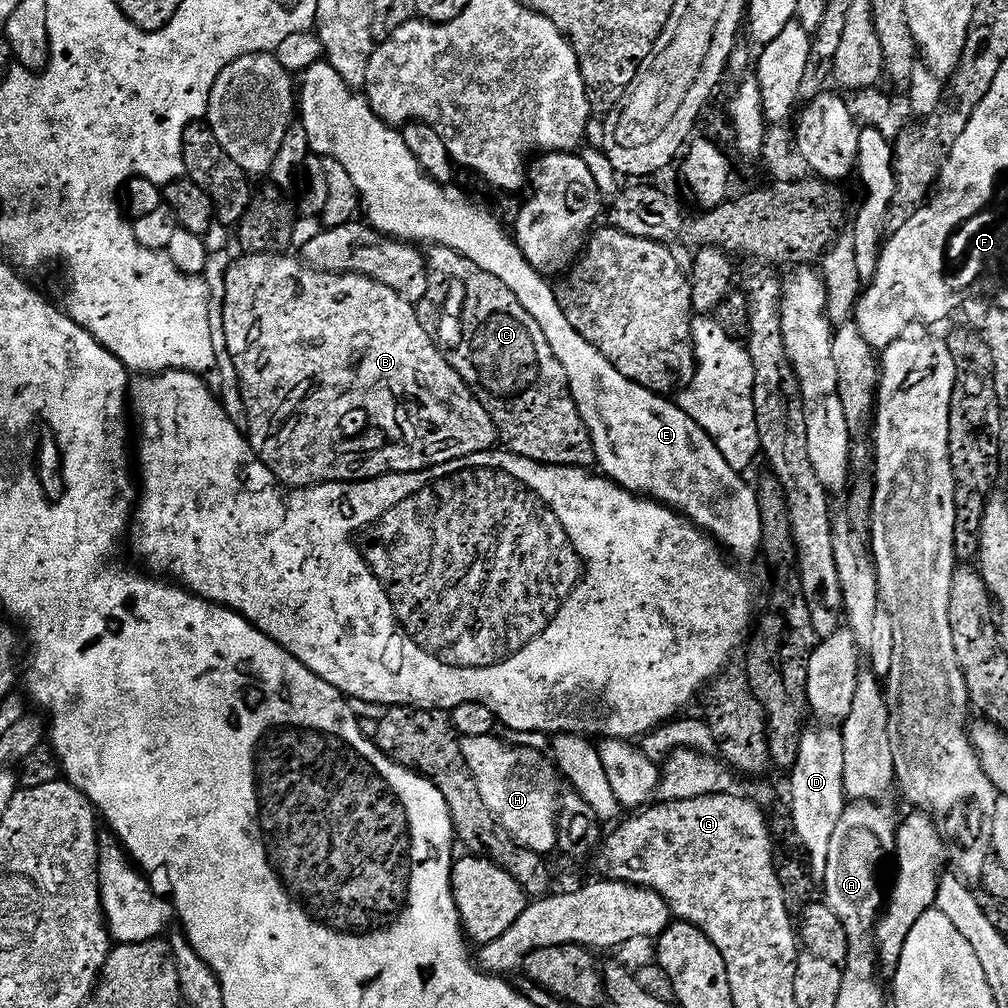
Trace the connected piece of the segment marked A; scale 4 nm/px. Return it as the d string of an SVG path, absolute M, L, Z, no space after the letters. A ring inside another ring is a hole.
M852 802L845 807L842 818L834 830L834 838L830 838L830 858L826 862L826 874L822 877L824 884L823 903L846 926L851 925L851 920L859 916L868 916L876 908L876 899L880 896L880 888L876 885L876 871L884 859L891 857L896 851L896 832L898 820L895 820L886 809L880 808L876 802Z

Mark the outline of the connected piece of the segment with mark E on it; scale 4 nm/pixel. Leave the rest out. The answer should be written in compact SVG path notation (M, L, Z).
M321 62L305 70L301 80L304 81L301 84L299 81L298 84L298 120L306 130L309 149L321 158L336 159L346 168L346 173L350 174L351 181L357 187L362 212L368 215L367 223L389 238L399 238L405 242L425 240L425 245L441 244L464 255L474 262L474 266L486 270L486 274L494 274L498 282L506 282L514 298L522 302L522 310L526 310L526 314L530 314L530 318L542 326L542 334L546 334L546 342L550 342L554 358L558 358L558 362L562 362L562 370L566 370L568 389L572 392L578 414L592 439L599 471L613 484L619 484L628 492L676 509L681 516L688 517L697 528L708 533L733 557L736 555L740 560L748 560L755 552L759 553L763 528L757 489L752 484L748 485L744 481L745 477L735 472L726 458L722 458L722 450L714 446L706 430L702 430L694 418L682 411L679 403L672 401L671 404L668 401L671 399L665 398L661 393L638 386L622 375L594 345L586 342L586 338L582 338L582 334L578 334L578 330L566 322L566 314L562 314L562 306L558 306L555 287L526 262L522 250L501 221L495 215L492 217L486 209L471 204L466 197L456 197L454 193L447 192L444 189L447 187L441 186L427 175L410 146L406 146L403 135L395 127L379 120L369 106L367 96L353 90L338 74L338 70L331 68L327 62Z

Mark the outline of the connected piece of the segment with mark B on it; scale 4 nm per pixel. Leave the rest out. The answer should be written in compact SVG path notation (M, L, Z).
M281 254L279 256L249 256L241 255L233 259L225 276L226 298L225 298L225 330L226 346L228 347L230 358L233 359L237 368L237 380L240 383L242 398L245 400L246 414L249 415L249 428L246 433L248 443L251 444L255 459L262 461L267 468L275 474L279 483L289 489L310 488L314 484L335 484L337 482L355 482L357 480L375 480L377 476L387 476L397 472L420 472L424 468L433 468L446 462L454 462L458 458L466 458L470 454L478 454L495 449L498 444L498 433L490 414L478 403L472 391L462 382L462 378L446 362L443 351L437 348L433 336L428 334L419 324L416 308L409 300L404 300L394 290L388 286L382 286L377 280L371 280L365 276L355 276L354 274L334 274L333 272L318 272L315 268L309 268L303 259L292 254Z

